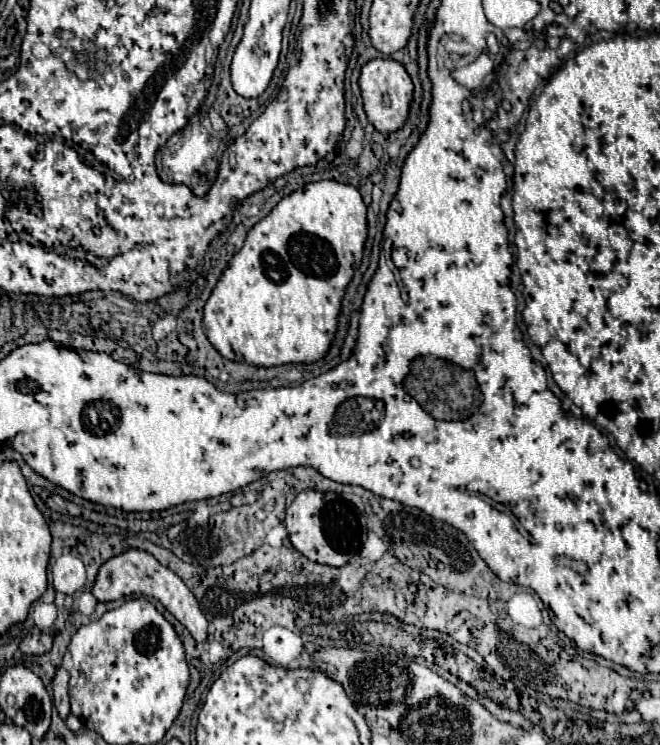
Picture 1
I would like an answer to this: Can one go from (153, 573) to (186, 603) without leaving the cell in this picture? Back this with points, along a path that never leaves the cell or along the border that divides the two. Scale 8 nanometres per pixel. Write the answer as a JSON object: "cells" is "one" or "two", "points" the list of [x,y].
{"cells":"one","points":[[186,602]]}

